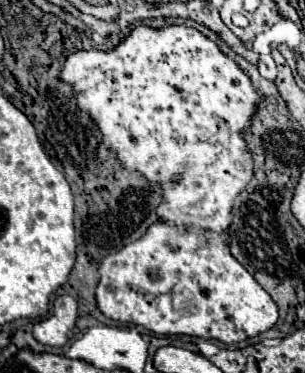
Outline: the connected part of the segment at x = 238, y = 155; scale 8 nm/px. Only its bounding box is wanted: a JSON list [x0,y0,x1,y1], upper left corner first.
[60,26,278,346]

